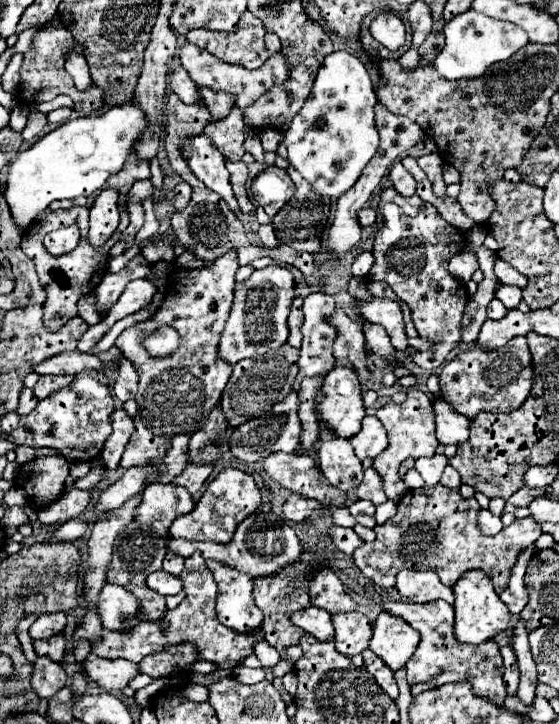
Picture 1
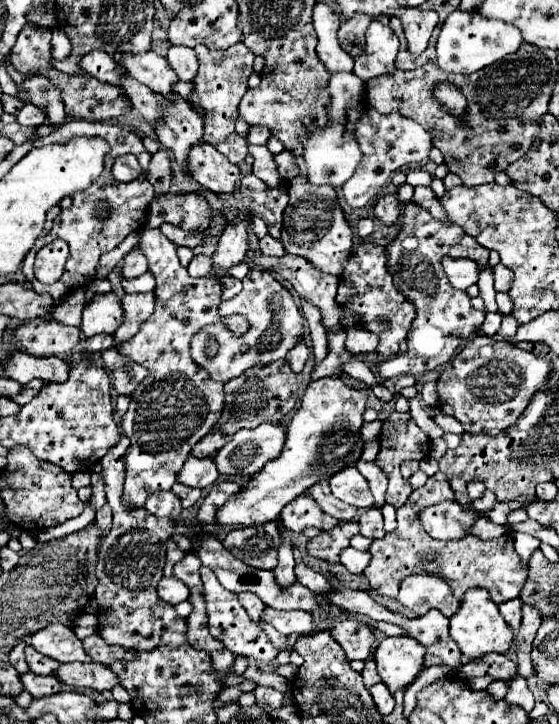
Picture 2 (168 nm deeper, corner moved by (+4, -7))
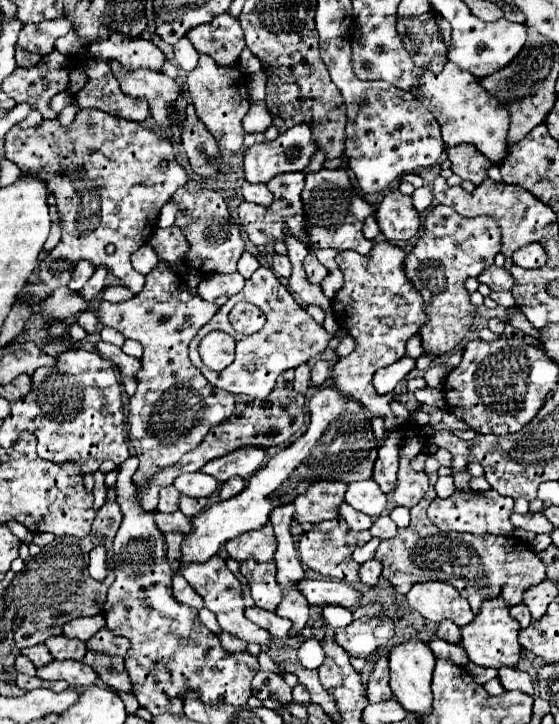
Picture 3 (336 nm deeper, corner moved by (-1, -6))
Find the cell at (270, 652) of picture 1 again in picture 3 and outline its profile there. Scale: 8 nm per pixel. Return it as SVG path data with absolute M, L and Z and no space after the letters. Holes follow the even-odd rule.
M219 555L211 557L207 563L203 565L185 565L181 567L181 575L189 581L189 585L203 597L205 601L205 607L209 611L215 613L219 625L223 631L231 633L233 637L239 637L239 639L245 639L245 641L255 641L259 645L265 645L269 641L269 633L265 629L259 629L255 623L251 623L243 611L245 611L245 605L243 605L243 597L241 597L241 583L239 579L227 569L225 565L225 559L221 559Z

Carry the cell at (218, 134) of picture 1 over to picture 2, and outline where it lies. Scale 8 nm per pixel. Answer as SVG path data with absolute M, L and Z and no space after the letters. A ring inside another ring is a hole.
M236 42L234 46L226 48L226 50L210 50L206 46L196 46L194 48L198 54L198 76L194 78L194 94L190 98L192 106L202 106L206 112L204 118L204 134L206 134L206 142L216 146L216 150L220 154L224 154L232 164L240 164L246 154L248 154L248 146L246 142L236 134L234 124L238 118L238 102L242 100L242 94L246 94L248 90L248 76L252 74L252 64L254 64L254 54L252 50L244 44L244 42Z

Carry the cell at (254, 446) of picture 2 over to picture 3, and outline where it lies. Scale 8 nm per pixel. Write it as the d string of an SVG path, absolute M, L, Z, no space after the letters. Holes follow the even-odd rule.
M263 447L235 449L223 457L209 461L201 471L211 475L219 483L231 479L233 475L249 479L267 461L267 455L269 455L267 449L263 449Z

